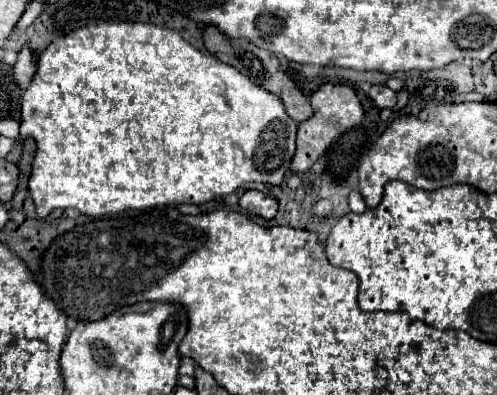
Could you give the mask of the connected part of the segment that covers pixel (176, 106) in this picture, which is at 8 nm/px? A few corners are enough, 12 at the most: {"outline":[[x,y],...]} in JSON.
{"outline":[[174,29],[54,39],[38,217],[280,185],[282,101]]}

